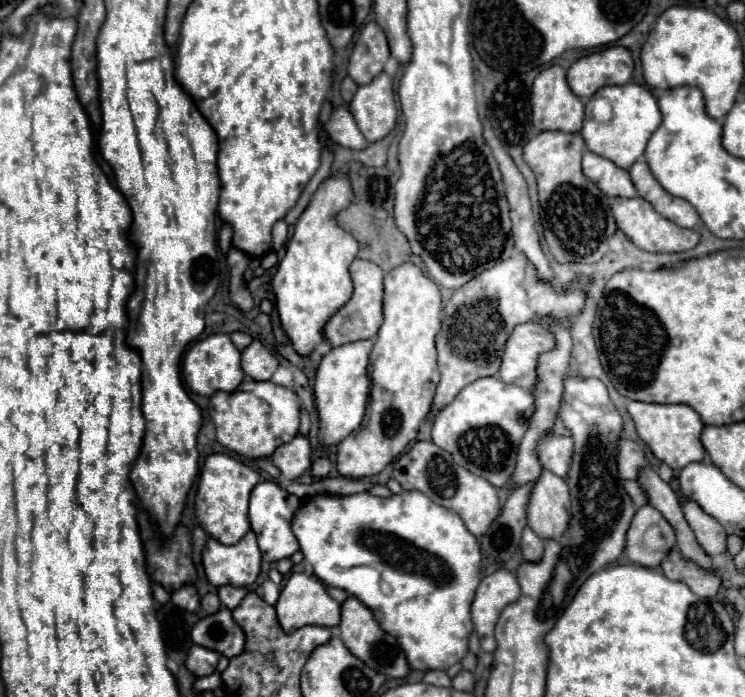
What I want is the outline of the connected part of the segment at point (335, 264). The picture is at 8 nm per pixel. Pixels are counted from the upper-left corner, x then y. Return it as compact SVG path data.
M347 176L327 178L313 194L309 206L295 224L287 252L273 276L273 294L283 332L301 356L309 356L317 344L325 342L325 324L351 298L353 284L349 276L351 260L357 256L357 240L335 224L335 214L351 202L351 186Z

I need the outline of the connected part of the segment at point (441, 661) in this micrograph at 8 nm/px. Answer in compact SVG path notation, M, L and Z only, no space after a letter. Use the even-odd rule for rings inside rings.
M323 492L301 502L293 514L291 528L301 542L301 550L305 550L305 560L313 566L315 576L327 586L331 586L331 568L347 570L351 566L369 566L381 570L381 590L387 594L387 606L381 598L379 604L375 604L375 618L379 622L387 622L383 624L383 630L399 640L413 670L447 670L455 662L461 662L467 652L469 632L473 630L471 602L479 586L481 552L475 536L467 532L463 520L455 512L435 504L421 492L401 492L393 498L379 498L369 492L349 496Z

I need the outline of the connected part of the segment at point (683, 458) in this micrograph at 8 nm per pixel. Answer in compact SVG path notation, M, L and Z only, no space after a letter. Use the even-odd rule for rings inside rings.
M631 400L627 406L627 412L631 414L639 438L651 448L657 460L669 464L673 470L681 470L691 462L699 462L705 456L705 448L699 440L703 422L699 414L685 404L649 404L649 402L637 402Z

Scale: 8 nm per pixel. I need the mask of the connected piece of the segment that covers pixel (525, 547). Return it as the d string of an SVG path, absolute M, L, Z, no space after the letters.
M527 526L523 530L523 542L521 542L521 550L525 560L539 560L539 556L543 554L543 540Z

